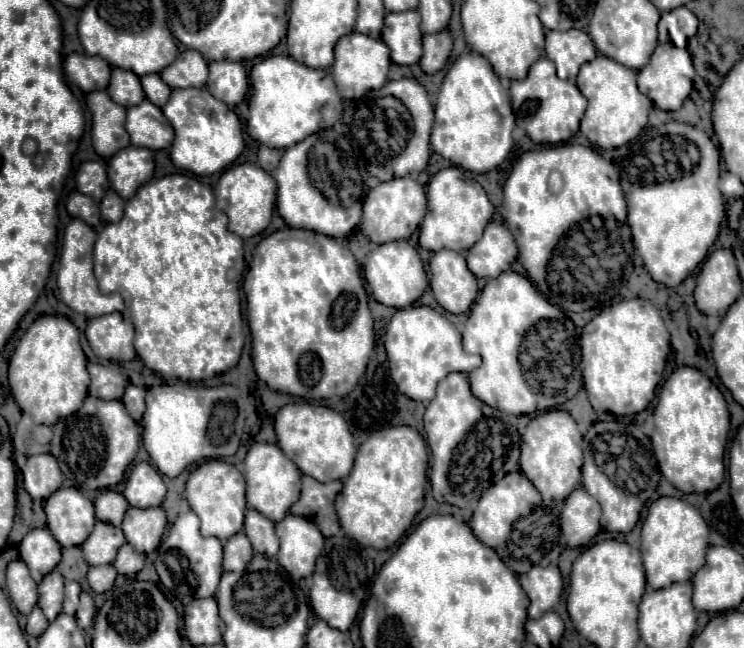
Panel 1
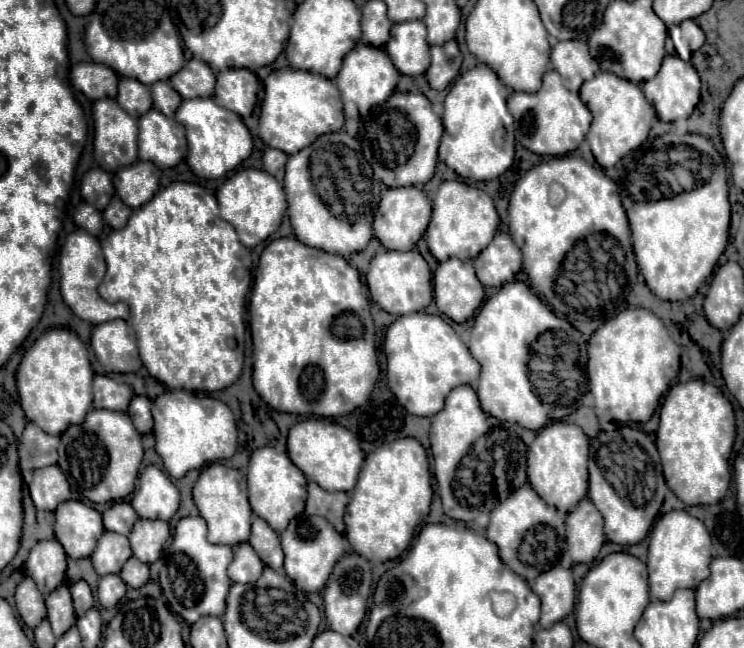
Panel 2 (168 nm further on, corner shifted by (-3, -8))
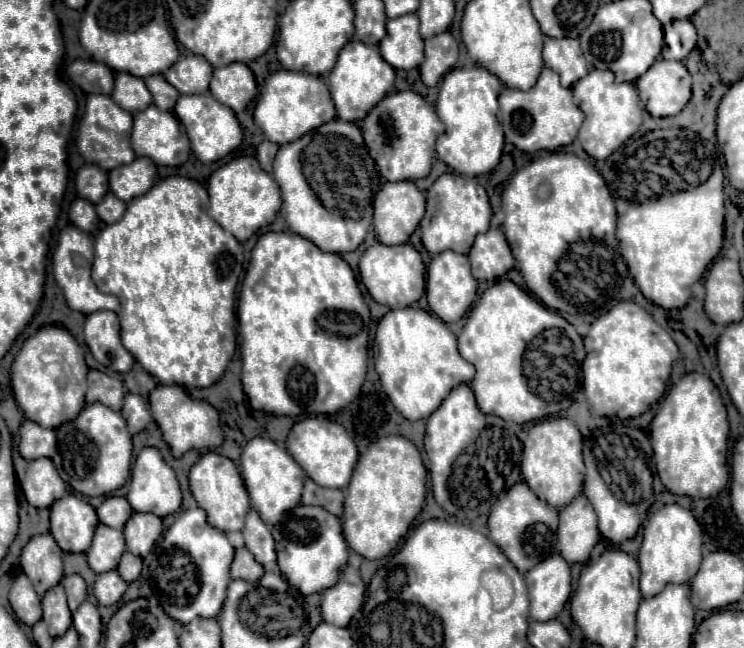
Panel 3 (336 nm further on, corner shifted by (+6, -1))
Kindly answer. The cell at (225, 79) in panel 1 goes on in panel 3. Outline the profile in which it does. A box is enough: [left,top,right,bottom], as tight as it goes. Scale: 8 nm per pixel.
[211,62,257,112]

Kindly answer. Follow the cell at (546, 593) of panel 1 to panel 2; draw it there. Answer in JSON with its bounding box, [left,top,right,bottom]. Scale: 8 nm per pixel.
[532,565,576,627]

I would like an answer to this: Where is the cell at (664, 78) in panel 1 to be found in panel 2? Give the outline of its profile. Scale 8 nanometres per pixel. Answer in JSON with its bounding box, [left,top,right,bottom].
[642,55,700,121]

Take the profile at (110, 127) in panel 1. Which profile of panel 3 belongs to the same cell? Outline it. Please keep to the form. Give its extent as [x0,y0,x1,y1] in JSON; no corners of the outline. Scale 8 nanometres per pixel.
[77,94,135,170]

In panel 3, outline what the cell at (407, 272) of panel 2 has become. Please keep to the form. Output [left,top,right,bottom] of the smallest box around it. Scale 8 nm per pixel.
[359,244,425,308]

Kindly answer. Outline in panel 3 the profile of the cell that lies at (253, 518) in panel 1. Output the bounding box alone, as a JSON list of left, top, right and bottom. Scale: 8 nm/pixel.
[243,510,277,570]

